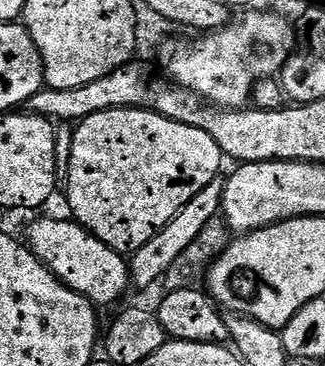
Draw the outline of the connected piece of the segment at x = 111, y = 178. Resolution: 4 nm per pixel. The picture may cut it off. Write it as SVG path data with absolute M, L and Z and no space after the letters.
M145 108L96 112L96 116L88 116L77 123L74 130L70 166L64 172L64 190L66 186L73 221L89 234L95 234L117 254L130 256L160 233L196 192L219 177L222 162L224 155L216 140L200 128L192 128Z

